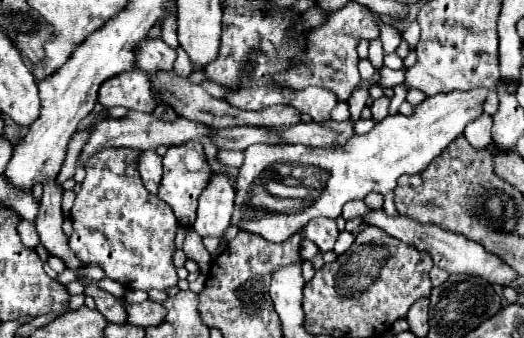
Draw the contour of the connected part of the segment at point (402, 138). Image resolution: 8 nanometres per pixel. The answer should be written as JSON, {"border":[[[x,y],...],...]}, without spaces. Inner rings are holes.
{"border":[[[498,81],[494,87],[490,87],[490,89],[470,89],[470,91],[450,91],[450,93],[438,93],[438,95],[434,95],[434,97],[426,97],[422,103],[418,103],[416,107],[414,107],[414,113],[410,115],[410,117],[406,117],[406,115],[390,115],[390,117],[386,117],[384,121],[380,121],[370,133],[366,133],[366,135],[354,135],[344,147],[330,147],[330,149],[318,149],[318,147],[306,147],[306,145],[250,145],[250,149],[246,149],[244,151],[244,155],[246,155],[246,159],[244,159],[244,165],[240,167],[240,175],[238,175],[238,189],[236,189],[236,211],[234,211],[234,217],[232,217],[232,225],[238,225],[240,229],[244,229],[244,231],[250,231],[250,233],[256,233],[256,235],[262,235],[264,239],[268,239],[268,241],[274,241],[274,243],[282,243],[282,241],[286,241],[288,237],[292,237],[296,231],[302,231],[304,229],[304,225],[310,221],[310,219],[316,219],[316,217],[332,217],[332,219],[336,219],[340,213],[342,213],[342,205],[344,203],[348,203],[348,201],[352,201],[352,199],[364,199],[370,191],[378,191],[378,193],[382,193],[384,195],[384,211],[386,213],[390,213],[390,215],[394,215],[394,213],[398,213],[396,211],[396,207],[394,207],[394,187],[396,187],[396,179],[400,177],[400,175],[404,175],[404,173],[420,173],[434,157],[438,157],[456,137],[460,137],[462,133],[464,133],[464,129],[466,129],[466,125],[468,123],[472,123],[474,119],[478,119],[482,113],[484,113],[484,101],[486,101],[486,97],[490,95],[490,91],[494,91],[494,93],[498,93],[498,85],[502,85],[502,81]],[[262,183],[264,183],[264,187],[266,187],[266,191],[268,191],[268,195],[264,197],[264,203],[262,203]]]}

